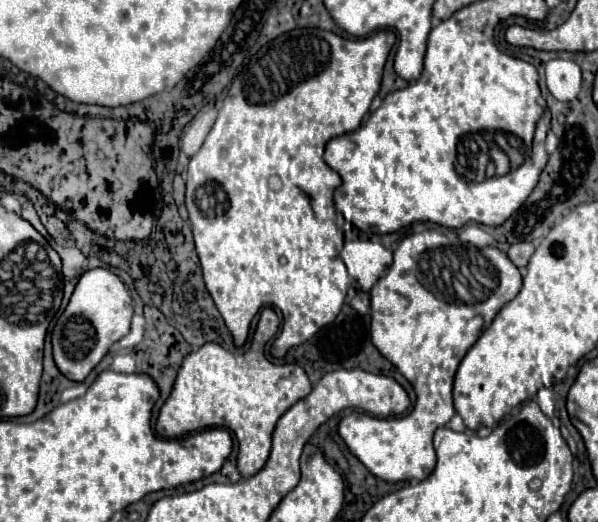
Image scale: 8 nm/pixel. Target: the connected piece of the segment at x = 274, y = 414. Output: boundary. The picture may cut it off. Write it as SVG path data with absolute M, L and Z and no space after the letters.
M264 308L252 336L250 350L240 358L224 350L216 342L208 342L190 352L178 370L174 388L160 408L156 420L156 434L162 438L178 438L194 430L218 426L234 432L238 440L238 470L244 478L254 476L268 460L272 446L272 428L280 412L292 408L298 400L308 396L312 384L306 372L296 364L272 364L264 356L264 346L272 338L272 326L280 320L272 308Z

